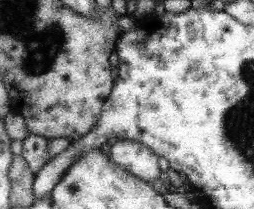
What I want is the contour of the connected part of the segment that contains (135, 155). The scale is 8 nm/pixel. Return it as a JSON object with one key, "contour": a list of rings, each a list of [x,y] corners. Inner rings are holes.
{"contour":[[[116,141],[110,146],[108,156],[117,166],[145,182],[153,182],[159,176],[157,154],[139,142]]]}

